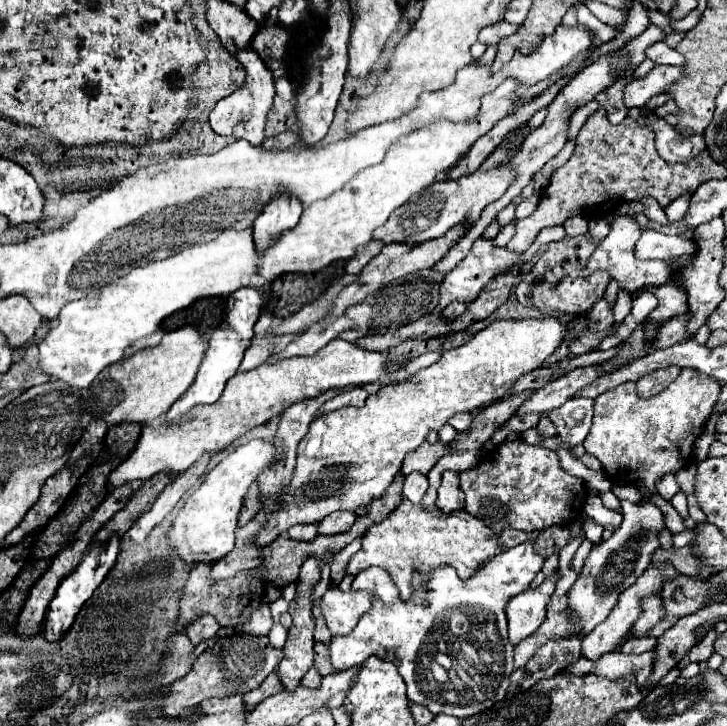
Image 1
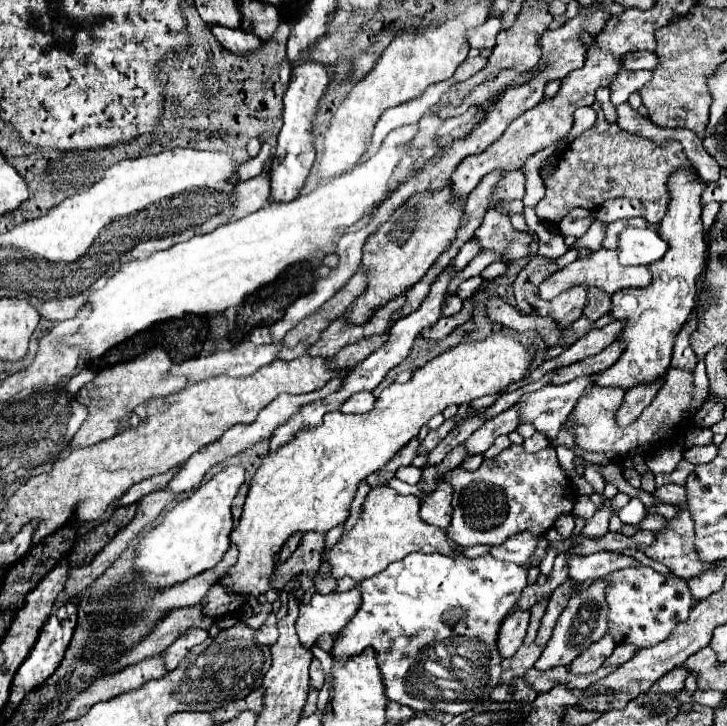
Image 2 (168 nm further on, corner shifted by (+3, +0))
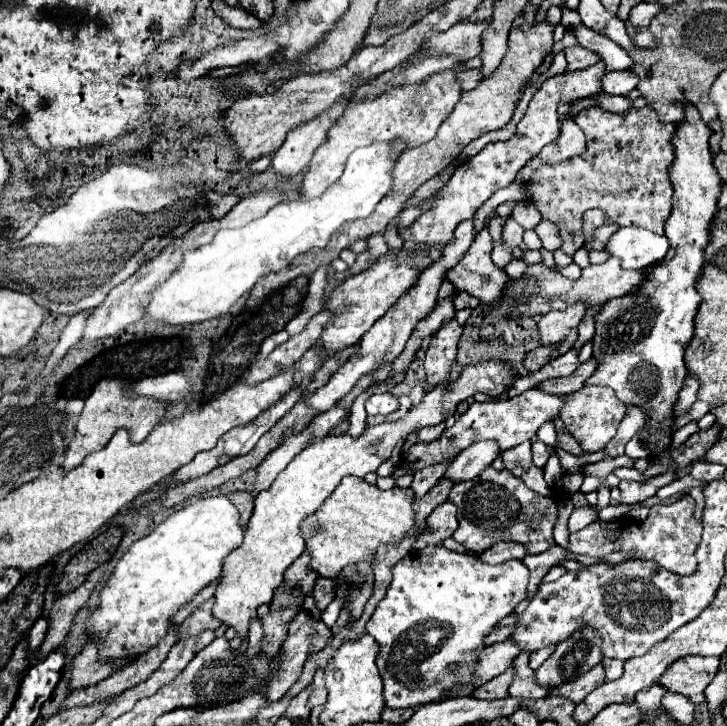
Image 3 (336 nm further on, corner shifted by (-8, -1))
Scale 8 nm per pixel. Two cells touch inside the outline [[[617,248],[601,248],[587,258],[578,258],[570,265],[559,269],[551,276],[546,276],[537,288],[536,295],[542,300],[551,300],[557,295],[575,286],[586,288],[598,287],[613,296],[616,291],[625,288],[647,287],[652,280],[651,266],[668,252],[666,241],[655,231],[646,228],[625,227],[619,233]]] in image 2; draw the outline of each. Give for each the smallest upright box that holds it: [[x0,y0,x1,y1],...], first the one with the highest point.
[[617,227,668,266],[536,248,652,300]]

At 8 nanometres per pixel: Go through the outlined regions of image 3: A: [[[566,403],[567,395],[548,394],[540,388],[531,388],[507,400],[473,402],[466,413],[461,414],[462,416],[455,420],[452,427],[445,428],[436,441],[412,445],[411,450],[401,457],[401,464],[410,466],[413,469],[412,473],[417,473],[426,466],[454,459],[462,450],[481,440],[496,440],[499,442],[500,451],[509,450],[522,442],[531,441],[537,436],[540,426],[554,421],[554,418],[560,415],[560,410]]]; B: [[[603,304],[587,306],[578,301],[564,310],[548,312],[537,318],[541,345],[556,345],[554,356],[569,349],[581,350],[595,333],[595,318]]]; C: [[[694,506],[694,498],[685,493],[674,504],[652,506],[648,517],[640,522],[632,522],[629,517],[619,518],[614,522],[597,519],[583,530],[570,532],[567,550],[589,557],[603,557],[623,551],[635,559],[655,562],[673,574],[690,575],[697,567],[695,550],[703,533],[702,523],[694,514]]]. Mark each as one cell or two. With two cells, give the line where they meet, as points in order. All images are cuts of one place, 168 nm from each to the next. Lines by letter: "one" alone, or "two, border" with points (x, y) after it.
A: one
B: two, border (587, 306), (583, 318), (577, 325), (577, 338), (573, 348)
C: one

